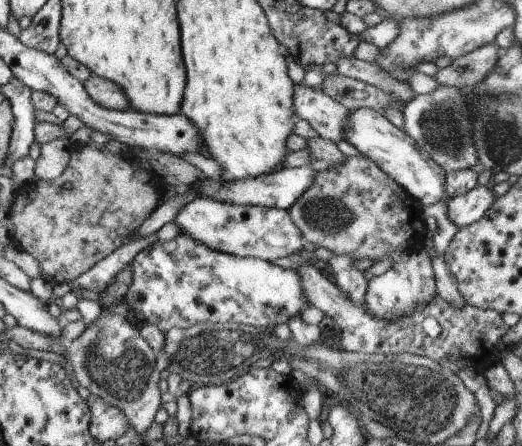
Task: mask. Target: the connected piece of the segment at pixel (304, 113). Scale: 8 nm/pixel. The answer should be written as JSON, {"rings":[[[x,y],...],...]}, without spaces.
{"rings":[[[303,83],[294,85],[293,108],[297,119],[306,121],[321,139],[340,141],[350,110],[320,89],[309,89]]]}

